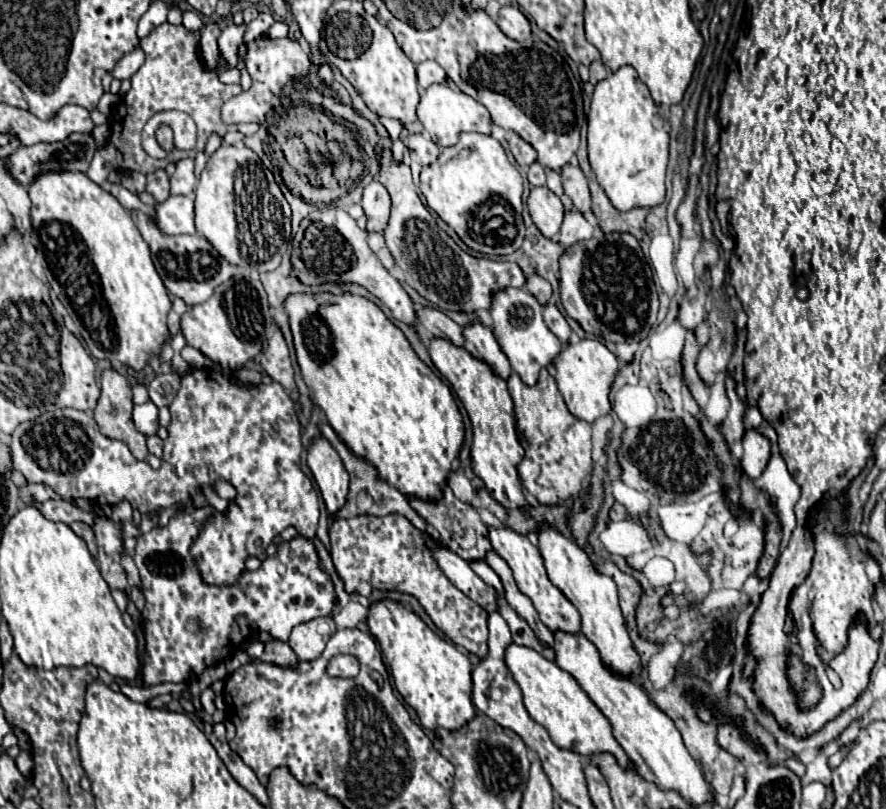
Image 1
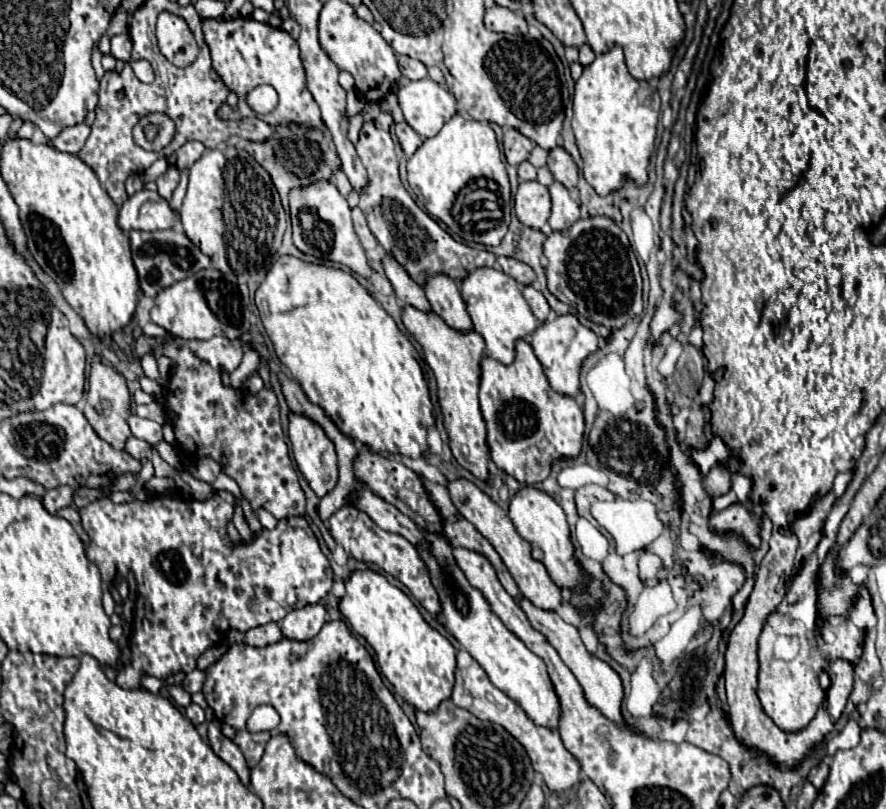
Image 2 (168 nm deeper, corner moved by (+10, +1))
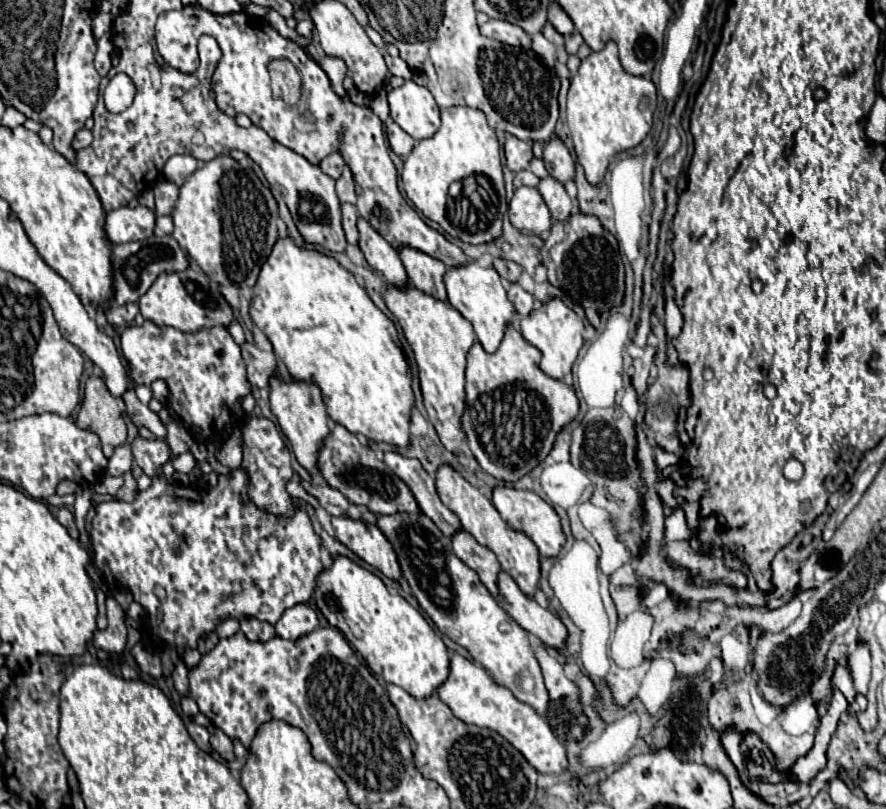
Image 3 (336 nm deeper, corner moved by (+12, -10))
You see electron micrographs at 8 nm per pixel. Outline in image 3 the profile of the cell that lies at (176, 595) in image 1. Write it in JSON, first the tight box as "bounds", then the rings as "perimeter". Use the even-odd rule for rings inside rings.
{"bounds":[91,435,323,657],"perimeter":[[[135,435],[129,447],[133,449],[135,463],[152,479],[151,487],[147,491],[139,491],[133,503],[107,501],[97,505],[97,513],[91,523],[91,543],[95,552],[94,564],[103,571],[106,581],[109,584],[121,583],[109,586],[131,591],[135,601],[145,609],[145,635],[153,635],[159,639],[159,643],[171,645],[177,655],[183,657],[187,649],[197,649],[197,641],[203,635],[215,631],[217,625],[227,617],[237,621],[257,617],[259,621],[275,625],[285,609],[307,603],[313,597],[317,587],[317,573],[323,571],[319,557],[321,539],[315,535],[305,511],[297,507],[293,517],[275,517],[259,511],[247,499],[247,477],[241,469],[235,469],[231,477],[221,475],[219,483],[207,491],[169,483],[161,467],[169,461],[171,451],[163,439],[145,439]],[[243,499],[247,505],[241,503]],[[155,587],[165,589],[163,601],[155,595]],[[227,593],[231,593],[231,597],[221,599]]]}

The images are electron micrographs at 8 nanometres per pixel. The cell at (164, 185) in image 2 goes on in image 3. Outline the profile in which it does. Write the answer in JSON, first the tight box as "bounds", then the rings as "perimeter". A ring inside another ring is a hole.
{"bounds":[153,181,179,215],"perimeter":[[[161,181],[153,187],[155,191],[155,213],[157,215],[171,215],[175,203],[177,203],[177,197],[179,197],[179,187],[171,181]]]}

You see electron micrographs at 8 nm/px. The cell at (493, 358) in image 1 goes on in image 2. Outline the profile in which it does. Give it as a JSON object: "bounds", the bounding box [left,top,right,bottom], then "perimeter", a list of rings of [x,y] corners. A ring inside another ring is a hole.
{"bounds":[421,274,473,332],"perimeter":[[[433,274],[423,282],[421,288],[431,304],[431,310],[439,314],[449,326],[463,332],[473,328],[473,322],[459,292],[459,284],[453,278],[445,274]]]}

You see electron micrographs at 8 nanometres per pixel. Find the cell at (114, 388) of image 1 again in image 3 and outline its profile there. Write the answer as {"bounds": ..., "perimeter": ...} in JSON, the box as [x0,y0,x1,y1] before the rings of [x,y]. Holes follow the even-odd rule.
{"bounds":[77,377,127,457],"perimeter":[[[89,377],[85,383],[85,397],[77,415],[81,429],[91,429],[99,435],[105,457],[111,457],[115,447],[127,441],[125,403],[121,397],[113,397],[99,377]]]}

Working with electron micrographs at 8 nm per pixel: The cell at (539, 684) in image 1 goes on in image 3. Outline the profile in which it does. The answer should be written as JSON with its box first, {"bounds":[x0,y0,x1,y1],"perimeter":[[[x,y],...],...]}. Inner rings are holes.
{"bounds":[377,513,549,717],"perimeter":[[[423,513],[381,515],[377,527],[393,543],[401,561],[403,579],[409,583],[421,609],[433,619],[435,627],[449,639],[467,649],[491,679],[509,689],[519,701],[531,705],[537,715],[547,717],[549,695],[543,685],[539,663],[533,655],[529,633],[521,629],[489,595],[485,585],[451,549],[451,539],[445,537]]]}

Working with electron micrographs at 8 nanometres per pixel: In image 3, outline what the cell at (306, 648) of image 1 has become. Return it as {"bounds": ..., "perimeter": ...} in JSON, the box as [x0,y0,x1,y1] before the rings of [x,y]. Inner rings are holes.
{"bounds":[275,605,317,641],"perimeter":[[[295,605],[281,615],[281,619],[275,623],[275,631],[281,639],[295,641],[313,633],[317,625],[317,613],[309,605]]]}

